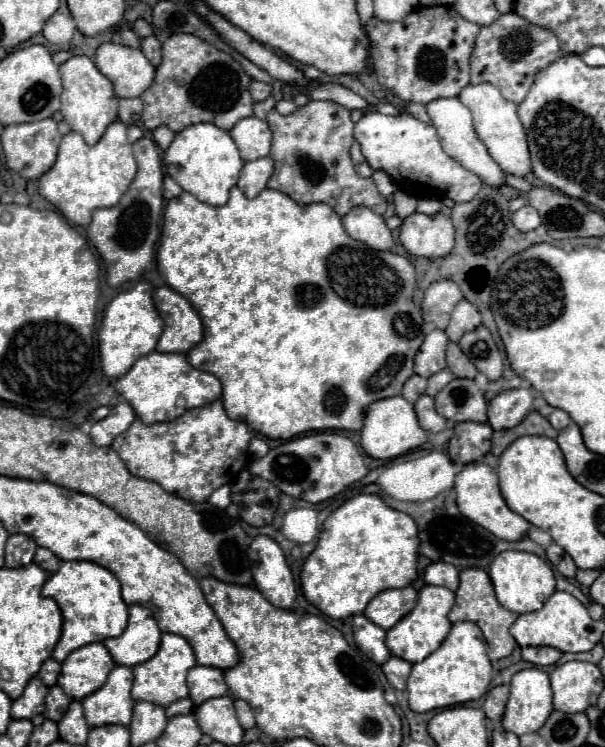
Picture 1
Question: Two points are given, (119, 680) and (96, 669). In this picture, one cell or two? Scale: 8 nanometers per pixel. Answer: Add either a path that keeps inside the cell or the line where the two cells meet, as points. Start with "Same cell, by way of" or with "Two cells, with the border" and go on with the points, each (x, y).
Two cells, with the border (81, 701), (93, 692), (99, 691), (99, 688), (106, 684), (108, 675), (110, 675), (111, 670), (116, 665)

